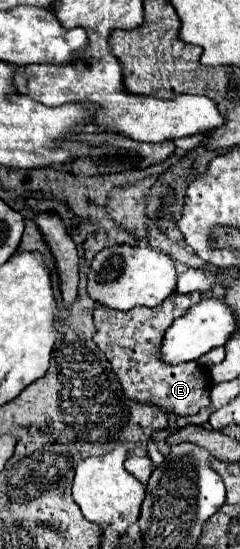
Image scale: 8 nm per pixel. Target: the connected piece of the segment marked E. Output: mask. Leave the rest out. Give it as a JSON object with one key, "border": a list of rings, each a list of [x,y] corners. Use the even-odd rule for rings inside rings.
{"border":[[[199,292],[191,294],[173,294],[169,300],[155,308],[135,306],[127,312],[117,312],[111,308],[95,308],[95,344],[113,366],[125,396],[145,404],[157,404],[165,412],[173,412],[177,416],[195,416],[201,408],[209,406],[209,370],[199,364],[161,364],[159,362],[159,344],[165,336],[165,330],[171,326],[175,318],[185,315],[187,308],[195,306],[201,300]]]}

